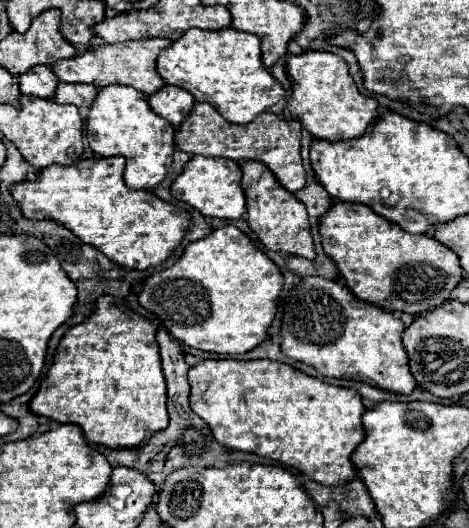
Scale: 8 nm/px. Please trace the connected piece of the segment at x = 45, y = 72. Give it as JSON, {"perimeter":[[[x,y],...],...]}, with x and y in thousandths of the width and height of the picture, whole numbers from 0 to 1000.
{"perimeter":[[[72,125],[43,144],[43,174],[81,186],[111,186],[124,155],[128,152],[115,144],[107,125]]]}

